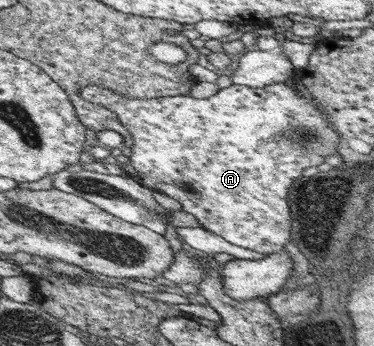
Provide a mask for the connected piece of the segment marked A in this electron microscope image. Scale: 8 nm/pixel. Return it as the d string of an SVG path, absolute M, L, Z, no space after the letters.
M285 83L267 84L265 87L245 87L230 84L219 89L208 99L193 99L188 95L157 99L125 99L109 89L89 85L79 90L81 100L101 105L113 112L133 139L129 151L129 165L136 171L131 178L139 185L163 194L165 175L167 185L175 183L187 187L197 199L177 199L181 208L193 215L198 225L222 237L225 241L262 254L282 251L289 242L291 210L288 207L288 189L292 179L303 169L323 163L327 155L336 154L338 137L327 125L324 113L298 91Z

